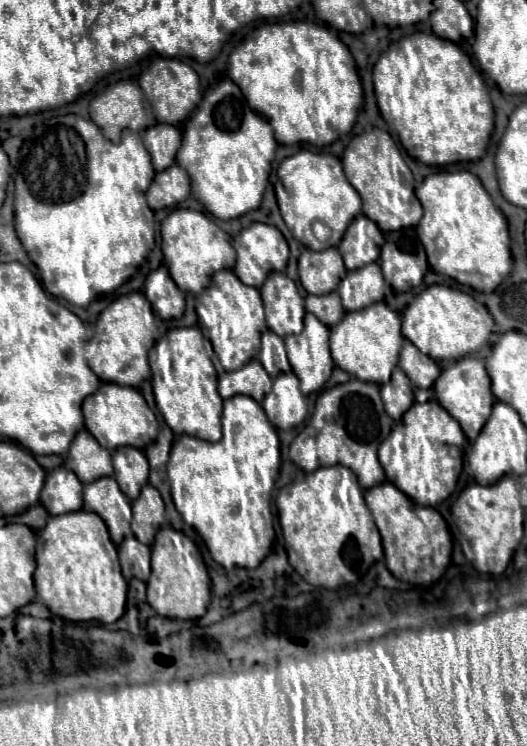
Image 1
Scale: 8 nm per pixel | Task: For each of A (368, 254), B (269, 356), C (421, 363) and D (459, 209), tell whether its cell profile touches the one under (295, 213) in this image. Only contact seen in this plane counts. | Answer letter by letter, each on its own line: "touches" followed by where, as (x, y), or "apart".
A: touches (346, 228)
B: apart
C: apart
D: apart

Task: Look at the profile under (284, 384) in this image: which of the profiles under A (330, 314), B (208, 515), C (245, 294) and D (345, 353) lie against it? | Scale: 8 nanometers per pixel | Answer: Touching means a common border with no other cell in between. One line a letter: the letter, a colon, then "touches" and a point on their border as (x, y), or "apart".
A: apart
B: touches (268, 419)
C: apart
D: apart

